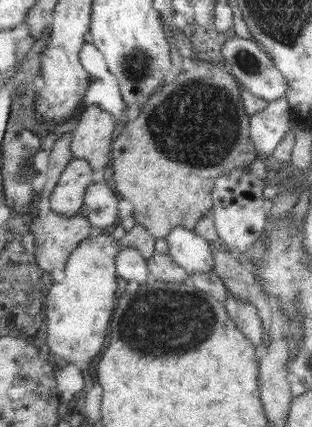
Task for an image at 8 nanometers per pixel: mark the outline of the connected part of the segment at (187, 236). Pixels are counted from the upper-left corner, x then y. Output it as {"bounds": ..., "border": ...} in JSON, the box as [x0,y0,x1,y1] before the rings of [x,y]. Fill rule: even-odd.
{"bounds":[165,225,214,273],"border":[[[182,225],[175,226],[165,236],[170,258],[186,272],[203,273],[213,270],[214,259],[211,244],[196,231]]]}

